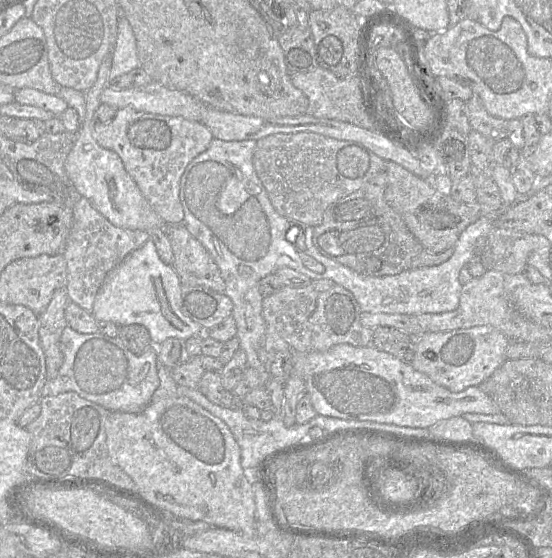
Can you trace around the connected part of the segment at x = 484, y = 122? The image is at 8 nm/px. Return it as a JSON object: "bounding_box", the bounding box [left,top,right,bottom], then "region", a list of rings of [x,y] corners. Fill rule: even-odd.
{"bounding_box":[466,93,509,142],"region":[[[474,93],[466,103],[471,130],[479,132],[492,142],[508,137],[509,120],[490,115],[484,108],[478,95]]]}

